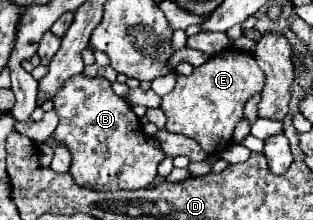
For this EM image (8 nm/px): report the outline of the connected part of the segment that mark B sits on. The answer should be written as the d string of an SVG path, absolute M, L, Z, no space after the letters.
M74 75L54 97L54 111L60 117L54 137L70 149L70 175L78 185L96 191L144 189L156 179L156 169L164 153L152 137L144 135L140 119L132 107L112 91L108 79Z

